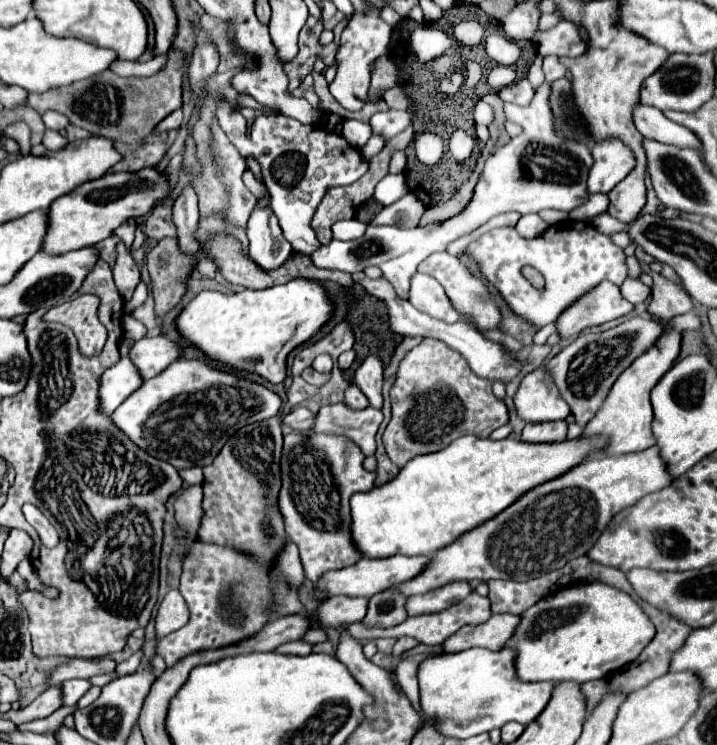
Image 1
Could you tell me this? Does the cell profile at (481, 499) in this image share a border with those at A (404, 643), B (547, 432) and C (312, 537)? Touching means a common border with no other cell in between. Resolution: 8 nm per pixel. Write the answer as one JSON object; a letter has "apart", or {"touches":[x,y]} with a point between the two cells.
{"A":"apart","B":{"touches":[542,442]},"C":{"touches":[350,520]}}

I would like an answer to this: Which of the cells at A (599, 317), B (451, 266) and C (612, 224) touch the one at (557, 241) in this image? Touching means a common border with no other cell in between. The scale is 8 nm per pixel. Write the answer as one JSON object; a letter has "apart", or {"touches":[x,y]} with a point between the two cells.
{"A":{"touches":[586,293]},"B":{"touches":[485,279]},"C":{"touches":[598,230]}}

